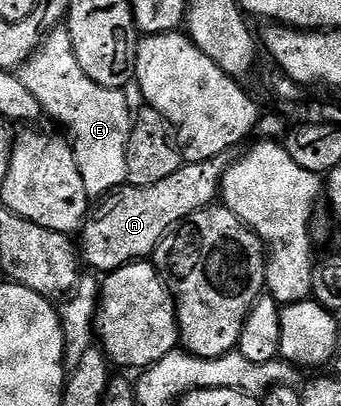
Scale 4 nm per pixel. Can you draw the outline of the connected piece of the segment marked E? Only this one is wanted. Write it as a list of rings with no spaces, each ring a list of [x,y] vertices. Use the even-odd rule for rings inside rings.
[[[66,27],[46,34],[42,45],[21,66],[17,75],[37,98],[37,103],[49,107],[50,112],[52,109],[56,119],[63,121],[64,127],[68,129],[66,132],[88,198],[102,199],[126,185],[127,148],[133,124],[131,101],[126,97],[126,92],[116,91],[113,87],[101,87],[101,83],[93,83],[93,79],[81,71],[81,63],[77,63],[77,55],[73,55],[73,39],[69,39]]]

